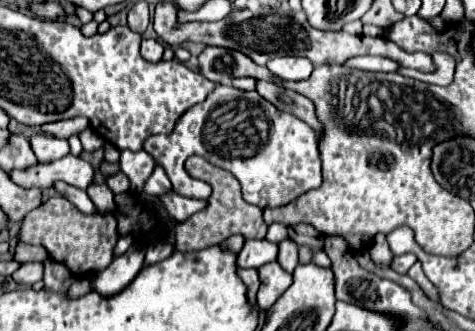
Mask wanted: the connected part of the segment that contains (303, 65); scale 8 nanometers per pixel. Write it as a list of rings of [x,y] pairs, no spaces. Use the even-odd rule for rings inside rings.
[[[281,56],[267,62],[267,68],[273,76],[281,80],[305,80],[311,76],[313,64],[307,58],[295,58],[295,56]]]

